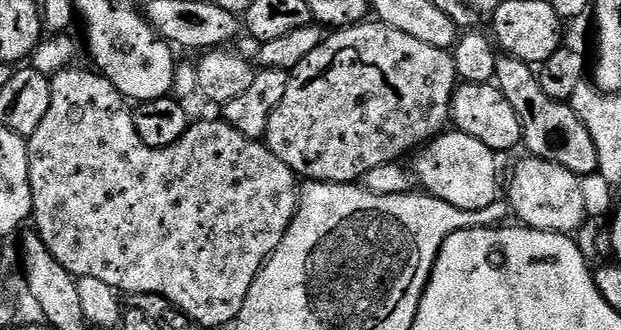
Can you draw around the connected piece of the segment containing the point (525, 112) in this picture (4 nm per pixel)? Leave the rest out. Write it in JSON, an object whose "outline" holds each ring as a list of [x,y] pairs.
{"outline":[[[500,55],[496,58],[496,76],[494,78],[496,88],[510,99],[510,107],[518,111],[518,119],[522,123],[524,132],[523,148],[528,148],[527,152],[533,157],[541,157],[543,161],[558,163],[558,167],[566,167],[566,171],[576,174],[581,179],[587,179],[588,176],[595,174],[599,167],[598,151],[595,150],[594,140],[591,139],[590,132],[583,125],[582,119],[579,118],[571,104],[555,101],[542,91],[542,83],[538,76],[537,70],[533,66],[527,65],[522,59],[511,55]]]}

